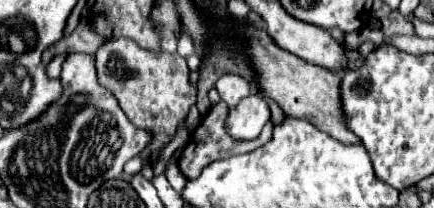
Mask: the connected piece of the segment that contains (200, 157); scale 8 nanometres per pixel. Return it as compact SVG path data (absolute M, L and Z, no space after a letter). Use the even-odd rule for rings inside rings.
M217 102L215 106L209 108L209 112L203 116L201 124L195 128L195 132L191 134L191 140L187 142L187 146L183 148L183 154L179 158L179 168L181 172L185 174L185 178L193 180L201 174L201 170L215 162L215 160L223 160L227 156L233 156L233 154L245 154L245 152L251 152L259 146L263 146L269 138L271 138L271 132L273 132L273 124L268 122L262 129L261 134L253 140L233 140L227 132L225 132L225 116L227 116L229 108L225 102Z

